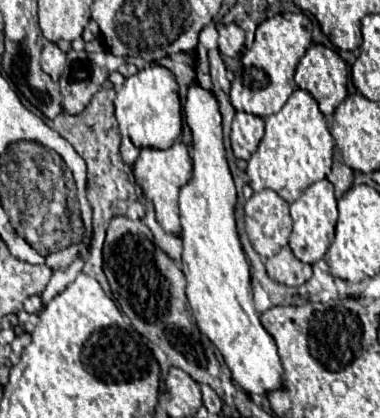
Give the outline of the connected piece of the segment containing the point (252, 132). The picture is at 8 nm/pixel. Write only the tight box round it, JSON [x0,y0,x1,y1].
[230,112,264,160]

